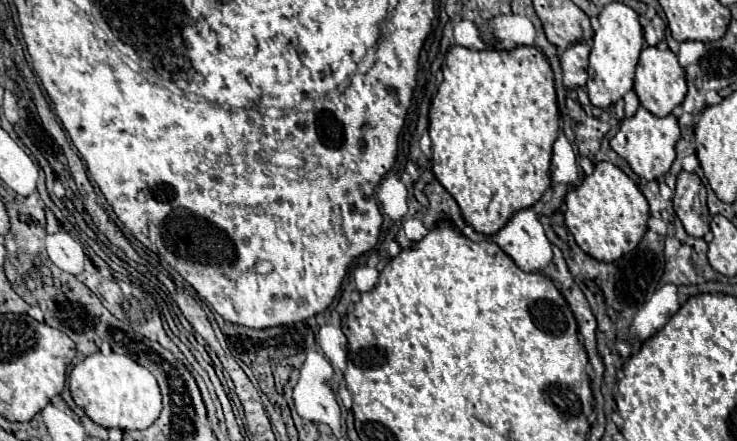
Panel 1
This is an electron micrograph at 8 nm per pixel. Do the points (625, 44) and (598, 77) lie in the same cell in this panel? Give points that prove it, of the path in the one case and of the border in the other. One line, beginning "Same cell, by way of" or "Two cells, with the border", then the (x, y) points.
Same cell, by way of (620, 59)

